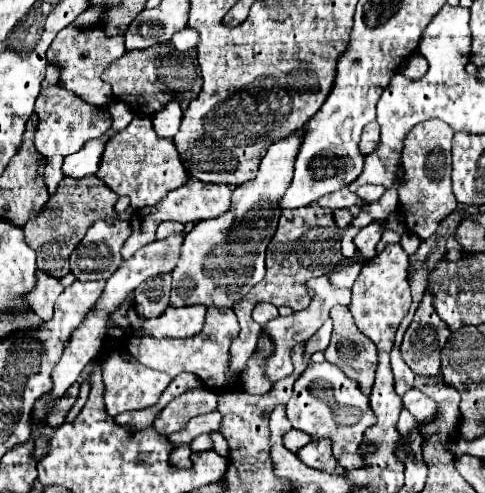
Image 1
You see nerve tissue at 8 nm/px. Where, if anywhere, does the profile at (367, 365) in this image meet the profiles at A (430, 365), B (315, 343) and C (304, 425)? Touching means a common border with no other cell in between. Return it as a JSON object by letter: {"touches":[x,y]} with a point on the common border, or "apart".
{"A":"apart","B":{"touches":[330,334]},"C":{"touches":[348,377]}}

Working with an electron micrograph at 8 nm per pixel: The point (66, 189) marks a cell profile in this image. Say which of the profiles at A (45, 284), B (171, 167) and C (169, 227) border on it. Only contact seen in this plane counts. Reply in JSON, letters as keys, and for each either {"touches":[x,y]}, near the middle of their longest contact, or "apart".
{"A":{"touches":[48,274]},"B":{"touches":[106,184]},"C":"apart"}

